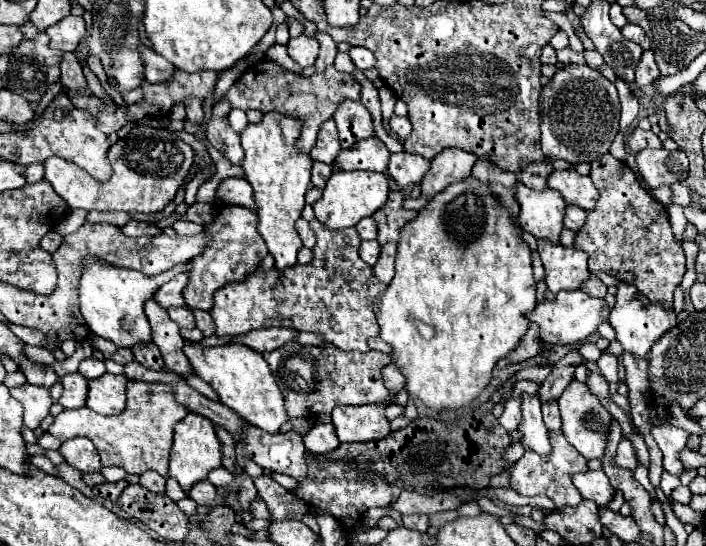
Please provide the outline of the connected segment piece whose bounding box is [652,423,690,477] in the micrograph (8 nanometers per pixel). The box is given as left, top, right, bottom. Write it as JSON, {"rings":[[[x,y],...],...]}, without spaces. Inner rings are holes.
{"rings":[[[664,423],[658,427],[652,427],[652,435],[654,435],[660,451],[664,453],[664,469],[668,473],[680,477],[684,471],[684,465],[680,461],[680,451],[686,449],[686,441],[688,441],[690,433],[684,429],[678,429],[670,423]]]}

